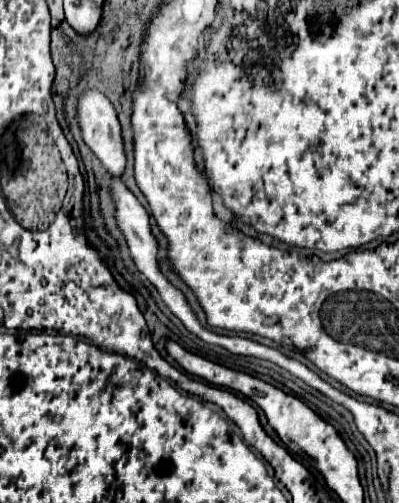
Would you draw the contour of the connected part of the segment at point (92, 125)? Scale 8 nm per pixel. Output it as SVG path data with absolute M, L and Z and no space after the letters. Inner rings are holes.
M88 90L86 94L80 96L78 100L78 124L82 130L82 138L84 142L90 146L90 150L100 158L100 162L104 164L104 168L112 174L112 176L122 176L124 166L126 166L126 152L124 152L124 142L122 142L122 128L116 116L114 106L110 104L110 100L98 92L98 90Z

